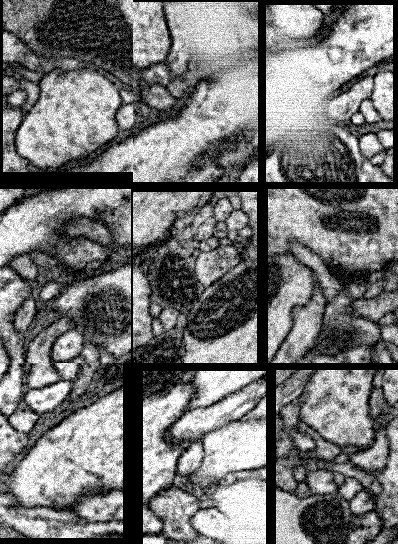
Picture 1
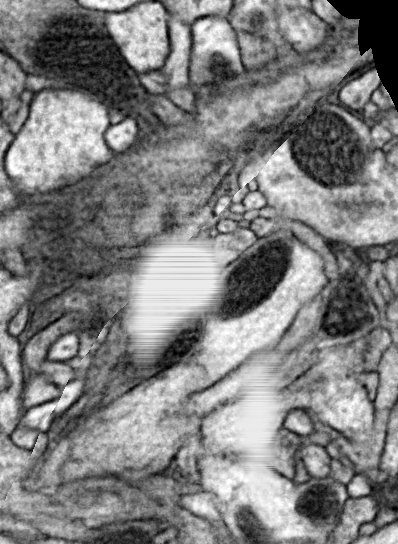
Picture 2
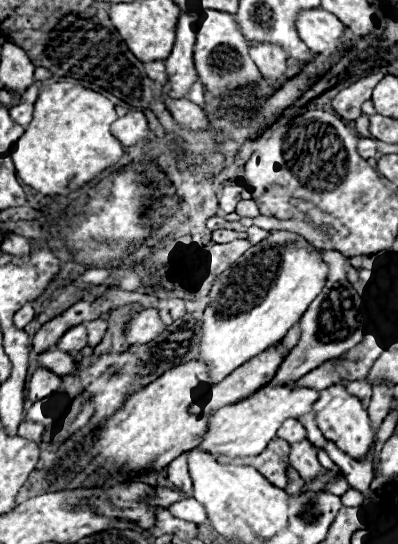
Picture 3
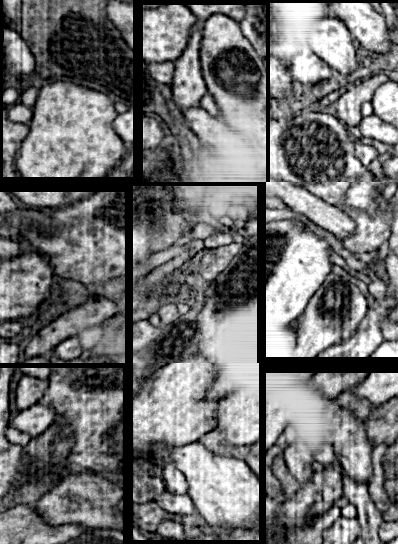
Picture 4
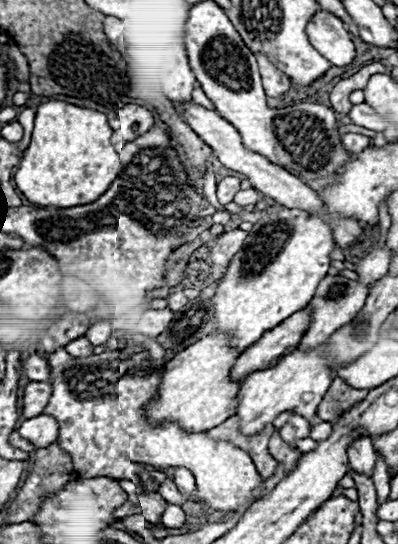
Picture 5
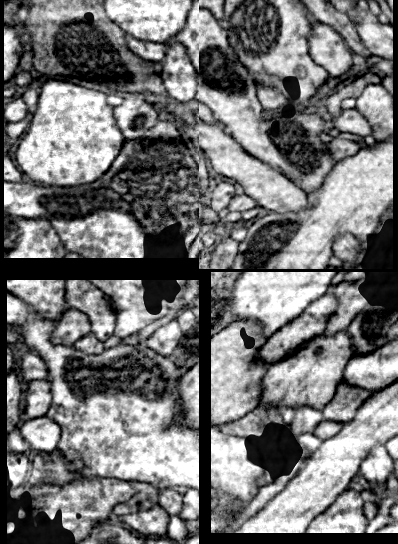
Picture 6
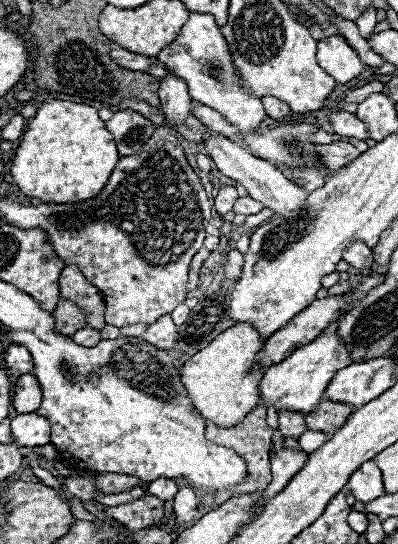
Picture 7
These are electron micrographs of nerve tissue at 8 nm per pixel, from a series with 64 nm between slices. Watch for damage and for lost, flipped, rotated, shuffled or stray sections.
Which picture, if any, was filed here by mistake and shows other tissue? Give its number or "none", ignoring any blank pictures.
none

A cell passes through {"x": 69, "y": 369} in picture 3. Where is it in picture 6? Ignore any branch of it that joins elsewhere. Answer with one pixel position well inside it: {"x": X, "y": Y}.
{"x": 33, "y": 368}

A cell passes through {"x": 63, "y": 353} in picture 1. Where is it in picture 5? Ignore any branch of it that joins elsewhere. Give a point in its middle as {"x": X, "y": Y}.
{"x": 81, "y": 348}

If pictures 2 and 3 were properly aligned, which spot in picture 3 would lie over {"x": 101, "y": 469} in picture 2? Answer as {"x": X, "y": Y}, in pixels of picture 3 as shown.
{"x": 94, "y": 478}

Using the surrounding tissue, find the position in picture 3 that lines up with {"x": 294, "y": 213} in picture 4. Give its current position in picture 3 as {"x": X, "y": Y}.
{"x": 294, "y": 219}

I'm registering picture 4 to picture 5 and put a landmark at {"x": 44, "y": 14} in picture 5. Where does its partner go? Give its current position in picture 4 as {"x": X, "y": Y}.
{"x": 46, "y": 0}

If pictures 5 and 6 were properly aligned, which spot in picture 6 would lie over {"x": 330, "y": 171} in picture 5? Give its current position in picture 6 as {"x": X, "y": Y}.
{"x": 325, "y": 178}

